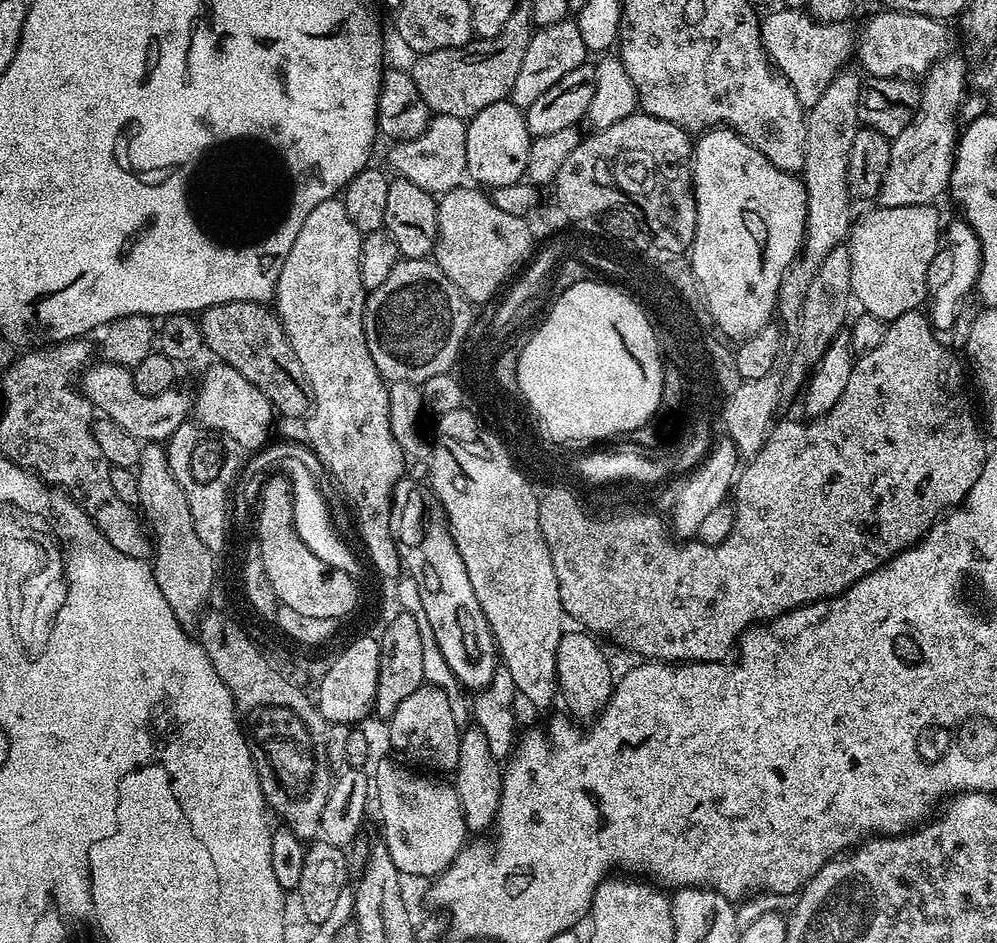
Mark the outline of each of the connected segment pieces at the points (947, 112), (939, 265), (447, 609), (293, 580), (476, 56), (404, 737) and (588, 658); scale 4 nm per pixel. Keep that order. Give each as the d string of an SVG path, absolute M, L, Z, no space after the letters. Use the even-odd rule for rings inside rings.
M945 55L928 69L922 80L920 109L902 134L891 137L890 166L880 187L879 207L932 204L949 191L952 163L956 161L959 108L969 95L968 64L960 56Z
M962 218L945 225L941 246L927 270L928 314L938 332L950 329L958 320L964 298L975 289L980 277L981 244L975 230Z
M401 478L392 492L390 532L400 555L403 571L418 582L419 597L426 610L427 621L434 630L434 638L457 682L465 689L483 690L492 682L498 669L496 640L474 598L474 586L470 586L470 574L466 574L466 562L454 546L448 519L432 492L431 487L416 488L409 478Z
M273 475L266 479L268 500L263 502L262 514L258 517L257 538L262 566L274 594L285 609L311 618L340 616L340 612L348 612L348 608L352 608L352 600L356 600L356 592L352 592L348 576L340 576L334 566L324 568L324 564L320 564L321 559L317 559L317 555L299 538L292 513L294 498L291 483L284 475Z
M521 2L514 14L510 14L510 22L506 22L504 29L494 38L473 38L457 48L417 55L410 71L414 86L418 86L418 94L422 94L422 102L426 102L437 116L467 122L478 114L478 110L486 110L486 106L494 106L494 102L509 99L533 31L531 3Z
M424 683L399 704L398 710L394 710L394 714L387 717L386 724L388 740L392 743L393 750L401 756L401 761L432 774L455 773L462 728L454 722L450 701L441 688Z
M565 631L564 637L556 644L556 686L559 699L564 699L568 707L567 715L576 722L591 722L608 705L614 687L614 675L600 649L601 641L587 631L575 631Z

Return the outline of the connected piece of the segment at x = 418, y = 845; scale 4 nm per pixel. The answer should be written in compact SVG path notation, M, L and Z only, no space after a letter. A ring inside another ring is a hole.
M384 760L376 764L374 800L380 803L380 828L384 831L381 832L382 839L401 877L435 878L452 865L466 843L464 811L451 783L443 784L440 781L443 779L396 764L387 764Z

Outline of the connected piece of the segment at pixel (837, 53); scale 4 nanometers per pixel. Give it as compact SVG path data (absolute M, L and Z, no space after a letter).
M781 6L777 12L763 17L760 37L768 58L777 70L788 80L798 94L798 102L804 109L810 109L830 86L830 82L845 67L852 52L852 32L844 22L825 22L816 19L807 11Z

